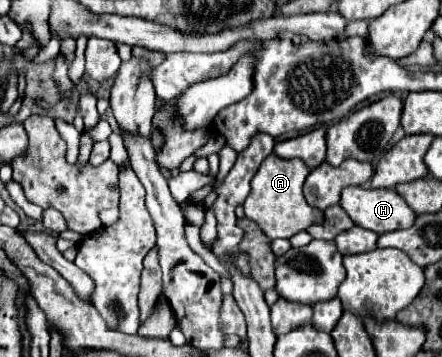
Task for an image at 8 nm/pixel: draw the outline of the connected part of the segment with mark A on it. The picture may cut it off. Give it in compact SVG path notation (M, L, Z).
M278 155L266 157L258 173L252 179L252 191L244 201L244 213L248 219L256 221L270 239L290 239L292 235L308 229L312 223L322 223L324 213L306 203L302 185L310 169L300 159L280 159Z

